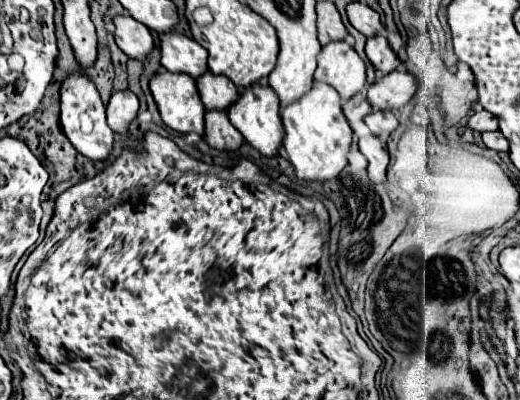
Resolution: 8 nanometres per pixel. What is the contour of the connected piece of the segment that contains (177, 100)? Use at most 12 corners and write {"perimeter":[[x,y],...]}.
{"perimeter":[[159,71],[149,79],[161,119],[203,135],[193,77]]}

